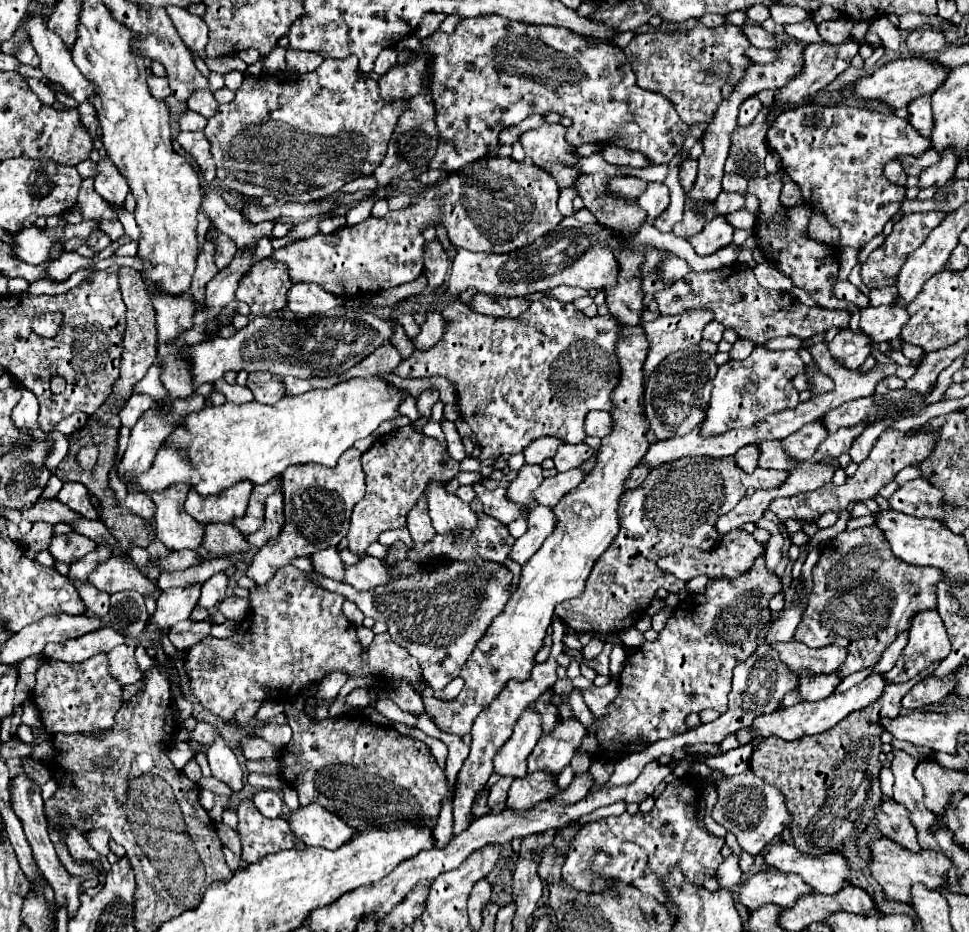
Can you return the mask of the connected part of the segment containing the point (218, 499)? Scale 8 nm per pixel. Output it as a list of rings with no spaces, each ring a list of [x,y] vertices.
[[[240,481],[230,489],[222,491],[220,495],[210,495],[210,497],[200,497],[194,489],[190,489],[184,509],[202,525],[232,523],[234,519],[246,515],[246,505],[252,487],[254,485],[250,481]]]

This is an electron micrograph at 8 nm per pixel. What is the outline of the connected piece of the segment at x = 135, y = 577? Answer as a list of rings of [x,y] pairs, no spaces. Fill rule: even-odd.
[[[110,557],[106,563],[98,565],[92,573],[90,573],[90,583],[98,589],[98,591],[106,591],[106,593],[118,593],[118,591],[138,591],[144,597],[152,597],[158,599],[158,593],[162,591],[160,587],[156,587],[146,575],[142,575],[140,571],[136,571],[132,565]]]

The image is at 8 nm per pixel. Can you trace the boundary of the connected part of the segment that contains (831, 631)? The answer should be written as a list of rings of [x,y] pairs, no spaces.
[[[874,525],[862,527],[856,531],[844,531],[836,539],[828,541],[822,547],[820,559],[812,571],[814,591],[810,595],[808,607],[802,615],[802,621],[794,633],[796,641],[802,641],[808,647],[826,647],[826,645],[840,645],[848,651],[846,661],[838,669],[838,677],[846,677],[850,673],[874,667],[886,647],[894,643],[894,639],[910,629],[912,617],[926,609],[936,609],[936,585],[942,579],[942,571],[936,567],[916,567],[910,563],[898,561],[890,553],[888,541],[884,539],[882,531]]]

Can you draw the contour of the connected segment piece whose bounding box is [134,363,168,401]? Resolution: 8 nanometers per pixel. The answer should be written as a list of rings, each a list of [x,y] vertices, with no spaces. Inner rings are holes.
[[[160,363],[152,365],[152,367],[148,369],[146,377],[134,385],[134,393],[144,393],[144,395],[150,395],[154,401],[166,399],[168,395],[166,395],[166,387],[162,385],[162,379],[160,379],[160,375],[162,375],[160,367],[162,367]]]

